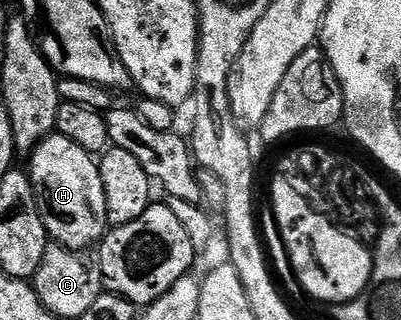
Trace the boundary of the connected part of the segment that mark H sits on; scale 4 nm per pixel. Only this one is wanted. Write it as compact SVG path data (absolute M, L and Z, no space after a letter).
M52 134L36 146L35 151L30 153L29 160L31 160L31 168L29 167L31 185L39 207L39 217L43 219L48 237L54 243L76 250L87 250L90 244L98 245L108 231L109 225L105 206L105 186L101 186L101 174L96 157L90 152L81 150L77 142L69 142L69 138Z

